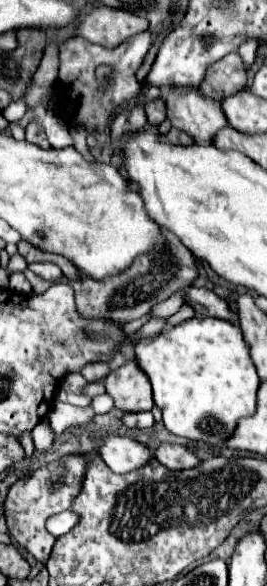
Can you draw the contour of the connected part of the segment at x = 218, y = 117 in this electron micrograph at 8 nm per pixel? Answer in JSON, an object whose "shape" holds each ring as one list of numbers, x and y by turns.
{"shape":[[173,87,161,89,167,101,167,117,171,125,193,137,197,145,213,145,217,131,229,125,221,105,203,97,197,89,177,95]]}

